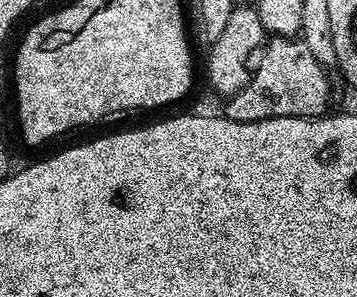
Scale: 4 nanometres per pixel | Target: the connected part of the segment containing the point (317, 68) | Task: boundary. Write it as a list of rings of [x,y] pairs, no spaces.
[[[268,39],[254,65],[251,81],[237,90],[237,94],[226,97],[224,104],[227,105],[221,108],[222,115],[233,122],[322,116],[328,111],[327,103],[331,100],[331,84],[327,76],[328,69],[323,68],[317,58],[313,58],[309,46],[305,46],[302,39]]]

